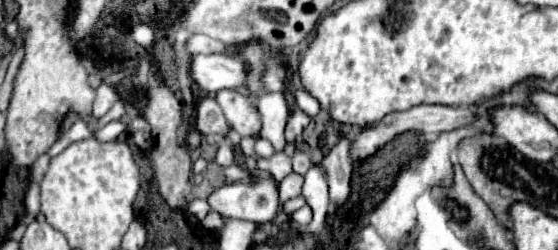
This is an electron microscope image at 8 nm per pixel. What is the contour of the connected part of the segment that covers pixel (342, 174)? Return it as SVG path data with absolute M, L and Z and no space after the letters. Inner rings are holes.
M337 131L337 145L325 155L321 167L327 175L331 205L339 207L349 197L349 179L351 179L351 161L349 161L349 139Z

